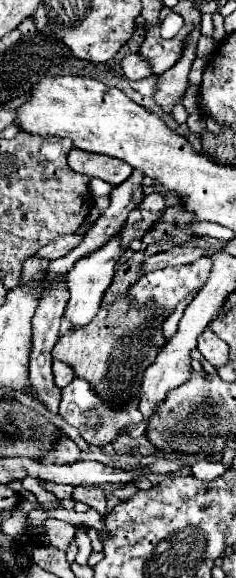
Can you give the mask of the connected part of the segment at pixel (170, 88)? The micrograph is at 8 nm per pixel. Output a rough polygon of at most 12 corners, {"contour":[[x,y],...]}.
{"contour":[[199,29],[193,31],[181,63],[159,77],[153,97],[167,113],[187,89]]}

